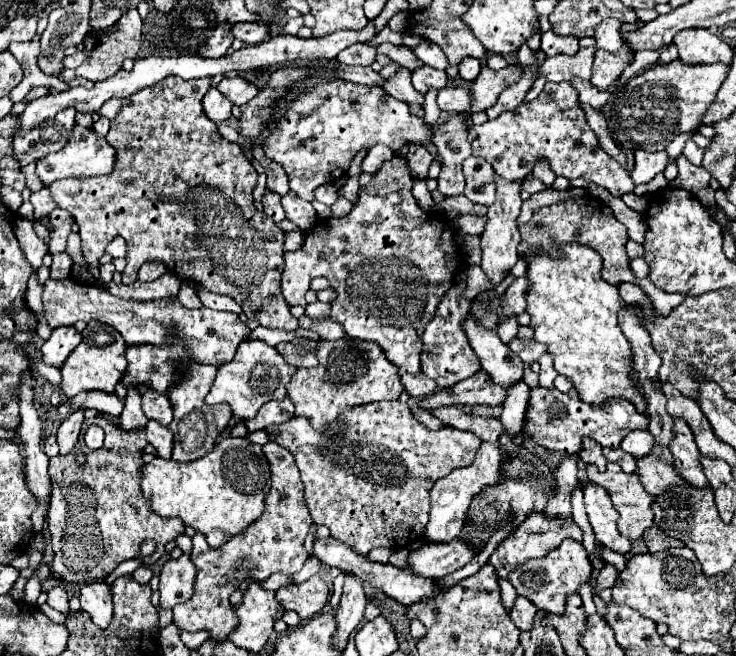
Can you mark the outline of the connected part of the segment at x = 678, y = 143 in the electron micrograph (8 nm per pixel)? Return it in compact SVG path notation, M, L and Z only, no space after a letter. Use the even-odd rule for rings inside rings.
M692 133L678 135L667 147L668 163L675 163L676 159L683 153L686 142L692 137Z

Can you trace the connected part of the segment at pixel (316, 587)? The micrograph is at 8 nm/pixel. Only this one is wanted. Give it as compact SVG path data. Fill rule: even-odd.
M313 575L301 585L289 585L279 589L275 595L285 609L295 611L301 617L301 621L309 621L325 607L329 589L319 575Z

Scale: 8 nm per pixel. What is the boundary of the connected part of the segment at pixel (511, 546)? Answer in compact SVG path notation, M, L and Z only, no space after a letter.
M545 511L543 513L531 513L531 517L527 517L527 521L523 521L523 525L519 525L519 529L515 531L513 537L505 539L491 555L489 563L495 567L497 575L507 579L507 575L523 565L527 559L533 557L543 557L547 551L551 551L553 547L557 547L565 537L571 537L579 543L583 543L583 531L579 529L579 525L573 521L573 517L547 517Z

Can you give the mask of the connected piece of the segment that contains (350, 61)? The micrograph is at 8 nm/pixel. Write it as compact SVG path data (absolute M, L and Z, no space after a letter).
M356 43L341 51L336 58L346 65L371 66L376 54L376 47L368 43Z

